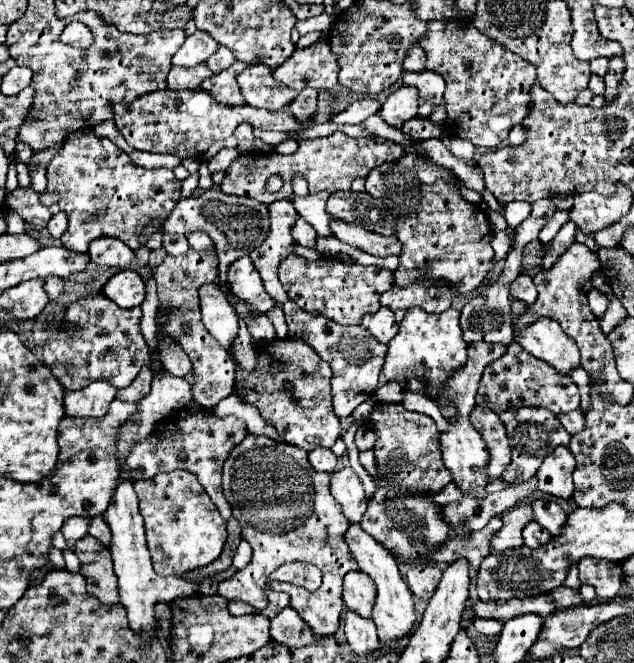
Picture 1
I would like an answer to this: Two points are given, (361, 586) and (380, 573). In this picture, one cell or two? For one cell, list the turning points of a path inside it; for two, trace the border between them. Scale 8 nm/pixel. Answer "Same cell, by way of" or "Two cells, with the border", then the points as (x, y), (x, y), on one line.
Two cells, with the border (360, 569), (363, 572), (366, 572), (371, 577), (371, 580), (375, 583), (376, 586), (376, 598), (372, 609), (371, 617)

